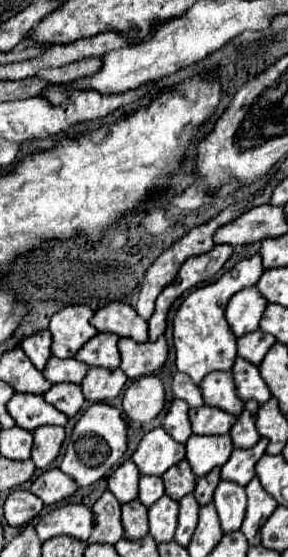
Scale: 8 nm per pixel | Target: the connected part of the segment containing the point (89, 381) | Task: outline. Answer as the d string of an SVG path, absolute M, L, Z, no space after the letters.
M89 368L87 376L81 382L83 396L89 402L105 402L113 400L125 386L127 376L123 370L107 370L107 368Z

